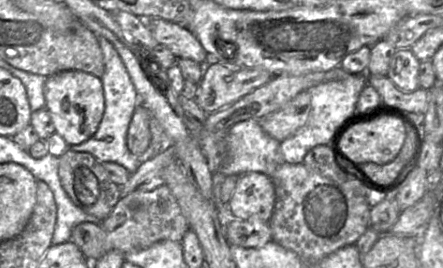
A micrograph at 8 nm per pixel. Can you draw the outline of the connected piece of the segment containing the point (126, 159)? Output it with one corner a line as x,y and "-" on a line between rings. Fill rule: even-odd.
98,37
98,42
104,61
104,72
100,78
104,93
103,116
96,132
89,139
77,145
70,145
69,149
76,152
88,152
101,163
115,162
132,174
144,158
133,155
126,144
127,130
135,108
139,104
139,95
114,46
104,37

